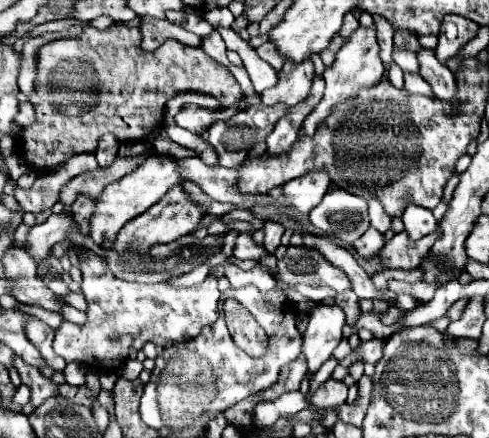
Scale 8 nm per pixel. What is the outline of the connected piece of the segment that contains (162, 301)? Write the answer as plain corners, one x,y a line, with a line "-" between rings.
84,250
84,254
86,258
80,262
80,290
88,300
88,320
82,326
62,322
54,338
54,352
64,356
66,362
82,362
86,366
116,370
128,358
130,348
142,350
146,342
154,342
160,348
174,346
178,342
196,338
204,326
218,318
220,290
214,276
208,276
202,286
194,288
128,282
106,274
104,262
98,260
94,252

